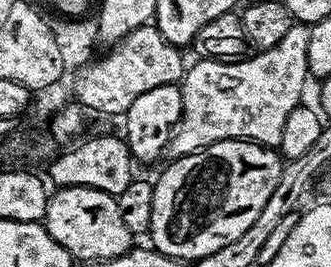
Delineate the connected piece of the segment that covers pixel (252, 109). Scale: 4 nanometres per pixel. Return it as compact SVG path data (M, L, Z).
M301 23L291 24L290 30L276 43L276 47L247 55L240 61L195 60L194 66L185 70L180 82L182 91L182 118L166 144L171 158L186 157L197 149L208 147L217 141L256 141L259 145L276 147L284 131L284 119L303 100L302 92L308 82L308 35L309 28Z

